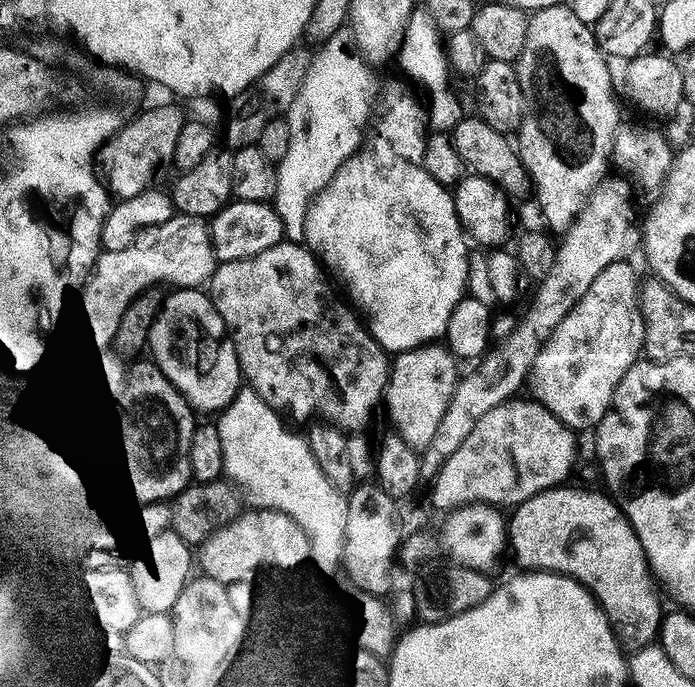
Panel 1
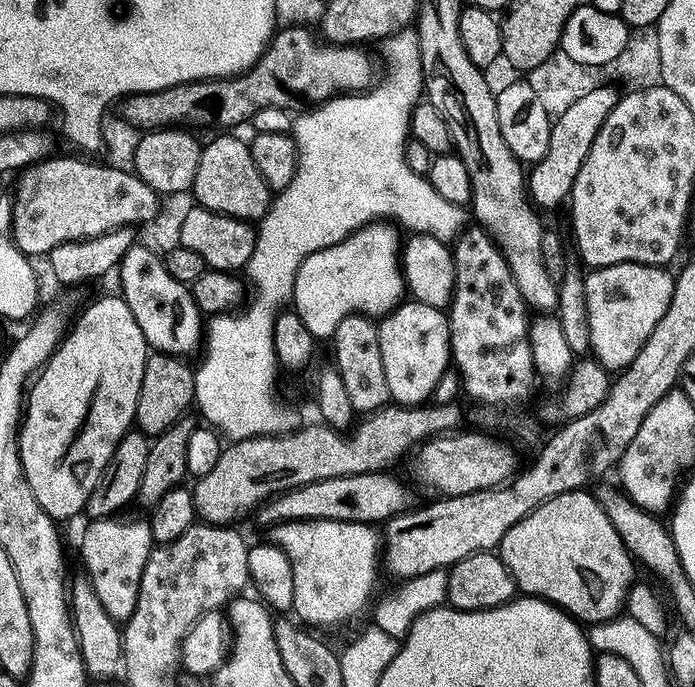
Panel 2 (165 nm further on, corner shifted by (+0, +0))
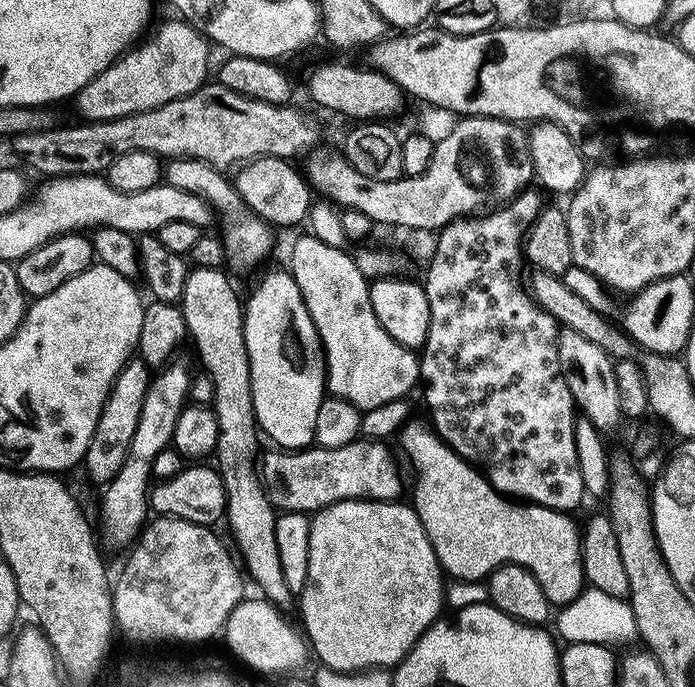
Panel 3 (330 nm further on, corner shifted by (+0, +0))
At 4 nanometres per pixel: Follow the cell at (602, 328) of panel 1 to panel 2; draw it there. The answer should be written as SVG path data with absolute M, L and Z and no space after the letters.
M623 264L597 268L591 273L592 277L584 280L592 335L591 351L601 367L607 368L609 373L616 374L631 368L650 334L658 330L658 322L666 318L666 310L670 310L676 289L676 281L673 273L670 273L645 264Z

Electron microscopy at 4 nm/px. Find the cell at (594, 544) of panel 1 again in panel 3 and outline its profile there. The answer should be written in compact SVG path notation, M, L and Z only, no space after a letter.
M439 438L431 439L432 440L420 440L416 444L416 501L414 501L414 507L418 518L422 522L422 526L426 530L426 534L430 538L430 546L434 546L434 554L438 554L438 562L444 567L445 573L447 573L453 581L484 582L491 577L492 573L498 571L502 566L517 564L526 570L530 570L530 574L534 574L534 578L538 578L542 590L546 590L546 598L553 606L573 604L586 590L586 581L584 578L584 542L582 539L581 525L579 523L576 525L575 522L572 521L573 517L567 512L555 512L549 508L525 506L523 503L513 502L511 499L505 498L501 492L494 490L494 486L485 478L479 468L473 468L472 465L467 464L445 440Z

